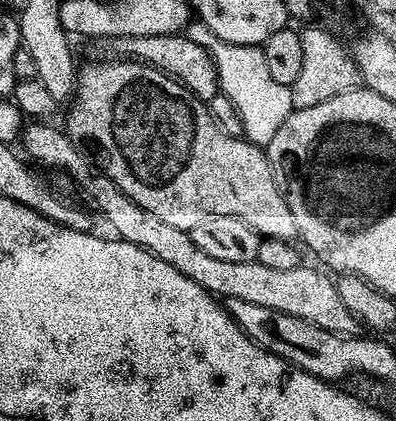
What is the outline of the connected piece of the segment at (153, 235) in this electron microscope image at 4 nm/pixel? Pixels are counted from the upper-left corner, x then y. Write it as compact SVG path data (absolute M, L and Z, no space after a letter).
M42 121L27 122L20 136L21 150L27 156L30 154L35 164L43 163L46 167L67 171L82 190L83 197L87 199L85 202L106 218L107 225L114 230L111 232L117 238L140 245L140 249L148 249L148 253L160 257L160 261L168 261L172 269L180 269L184 277L192 277L196 285L215 297L223 300L240 297L240 301L264 305L264 309L276 309L276 313L292 313L292 317L304 317L304 321L312 321L312 325L320 325L320 329L328 329L328 333L333 335L350 335L353 332L356 321L352 313L348 313L344 301L340 301L340 293L336 293L334 288L335 280L325 270L306 265L299 265L296 269L268 269L268 265L260 265L257 261L219 261L209 253L203 253L188 231L168 225L161 217L148 213L148 209L140 209L132 197L118 188L112 177L105 175L97 163L70 140L61 126L46 125Z

